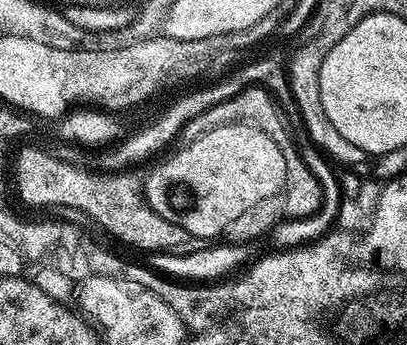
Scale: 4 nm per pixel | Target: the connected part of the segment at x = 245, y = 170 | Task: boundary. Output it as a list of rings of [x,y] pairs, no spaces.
[[[233,122],[202,134],[192,144],[178,148],[171,158],[165,158],[161,159],[163,162],[150,175],[145,175],[144,193],[147,205],[160,212],[164,220],[180,224],[187,235],[190,233],[194,238],[206,238],[202,240],[217,239],[214,238],[217,234],[218,237],[225,235],[232,220],[244,216],[244,212],[248,212],[256,204],[275,198],[286,185],[284,155],[280,148],[276,148],[276,140],[260,132],[260,128],[244,122]]]

